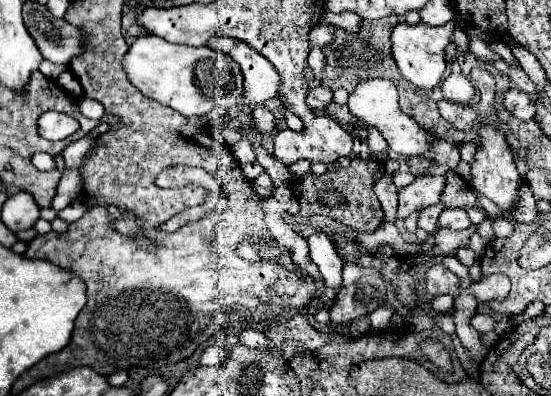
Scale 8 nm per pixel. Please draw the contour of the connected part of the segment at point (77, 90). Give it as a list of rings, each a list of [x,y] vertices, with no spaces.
[[[69,70],[63,72],[56,80],[57,84],[75,98],[84,96],[83,88],[78,78]]]

